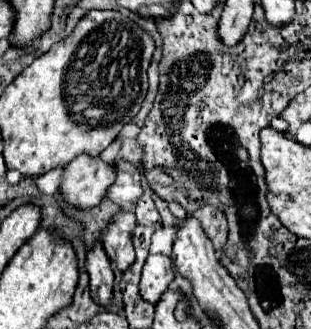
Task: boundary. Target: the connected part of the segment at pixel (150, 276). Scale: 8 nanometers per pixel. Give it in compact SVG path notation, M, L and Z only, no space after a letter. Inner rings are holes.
M149 255L143 265L143 273L141 273L141 281L139 281L141 297L147 303L157 305L161 295L169 289L173 277L175 277L175 273L173 273L173 263L169 257Z

